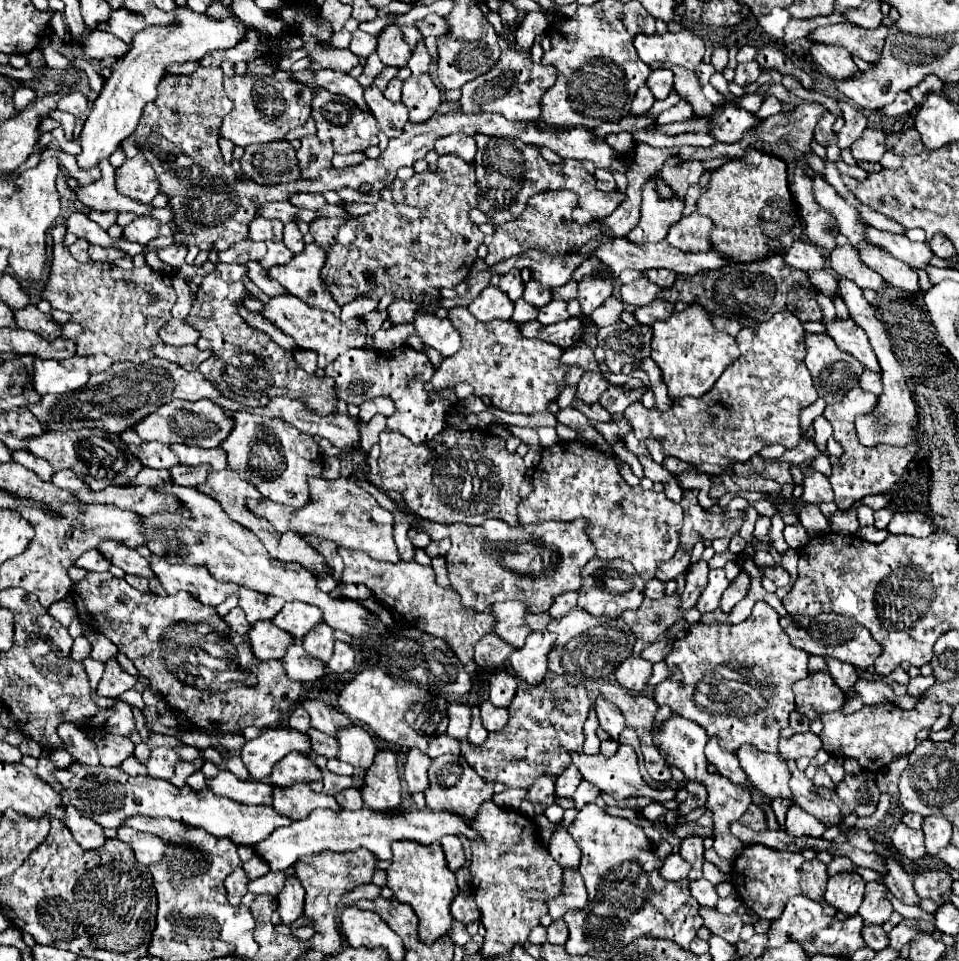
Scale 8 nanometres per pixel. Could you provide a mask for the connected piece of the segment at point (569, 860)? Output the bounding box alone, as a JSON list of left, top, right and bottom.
[549,825,579,869]

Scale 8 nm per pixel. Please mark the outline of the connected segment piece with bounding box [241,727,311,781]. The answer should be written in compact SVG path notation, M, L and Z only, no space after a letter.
M275 727L261 733L241 749L241 759L255 781L263 781L271 775L273 765L291 751L309 755L309 737L289 727Z

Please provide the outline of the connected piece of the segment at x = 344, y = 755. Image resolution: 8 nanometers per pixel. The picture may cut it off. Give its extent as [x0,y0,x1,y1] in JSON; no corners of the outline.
[335,725,377,771]

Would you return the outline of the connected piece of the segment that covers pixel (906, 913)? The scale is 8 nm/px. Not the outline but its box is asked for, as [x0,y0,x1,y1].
[889,893,934,922]

